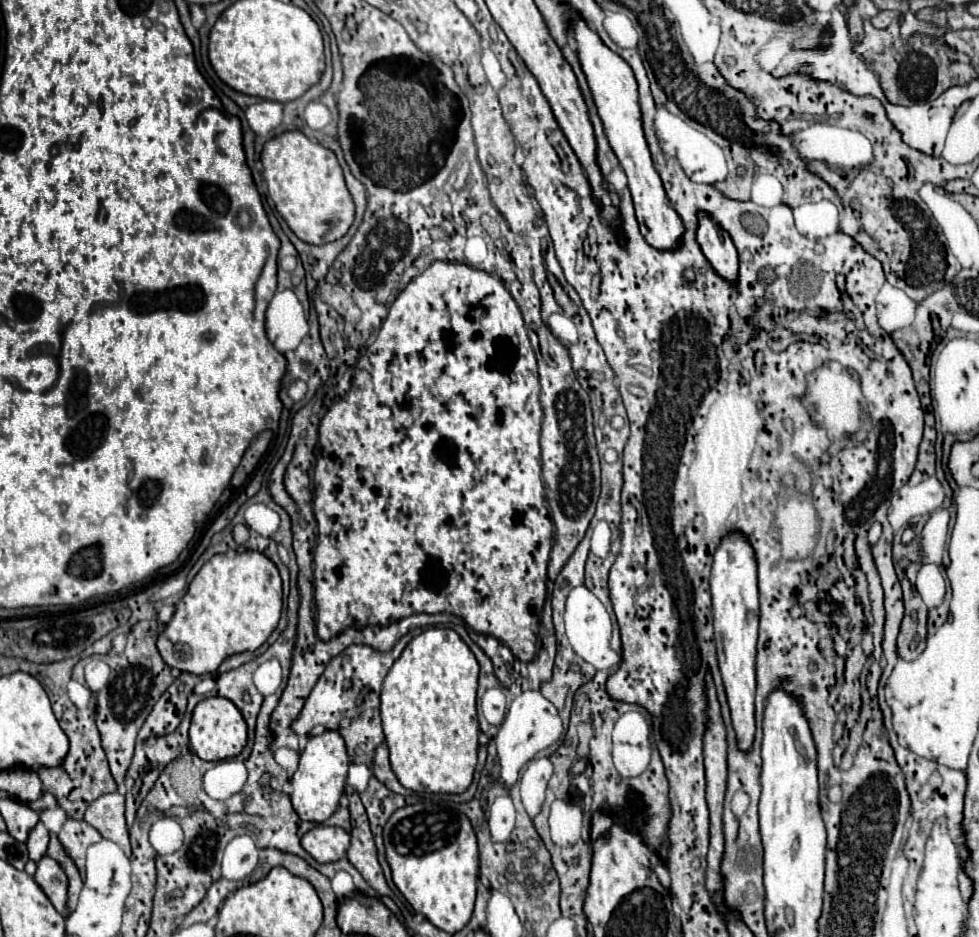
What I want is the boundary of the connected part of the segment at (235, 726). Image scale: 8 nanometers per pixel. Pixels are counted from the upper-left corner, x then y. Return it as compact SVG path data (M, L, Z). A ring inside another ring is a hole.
M208 697L202 699L194 713L192 713L192 725L190 725L190 747L194 753L204 759L204 761L222 761L236 757L248 741L248 731L246 731L246 721L238 707L224 697Z

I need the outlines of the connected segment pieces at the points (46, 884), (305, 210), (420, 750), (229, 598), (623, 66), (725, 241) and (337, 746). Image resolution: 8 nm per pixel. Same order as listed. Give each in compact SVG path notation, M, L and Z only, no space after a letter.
M44 855L38 861L38 869L34 873L36 883L42 887L46 897L52 901L52 905L66 913L66 889L68 889L68 877L62 873L62 867L48 855Z
M286 131L264 145L260 161L264 165L264 179L268 183L268 195L272 197L278 213L284 217L284 221L296 233L296 237L312 245L324 245L348 233L354 221L354 201L350 197L350 191L346 189L344 171L334 151L322 147L320 143L310 141L302 131Z
M432 627L416 635L402 655L390 667L382 685L382 727L390 747L390 763L398 781L418 793L464 793L474 775L478 751L478 717L476 717L478 661L460 635L450 627Z
M242 551L236 557L214 555L192 579L186 595L176 605L176 613L166 629L158 637L158 651L166 665L176 667L180 671L188 671L194 675L214 673L220 663L236 653L256 651L278 625L282 611L282 579L278 567L262 557L258 551Z
M582 15L574 17L570 33L574 33L574 39L578 43L576 53L578 53L582 71L586 75L586 81L590 85L598 115L604 123L604 131L608 135L610 147L614 149L622 169L626 171L628 187L632 191L632 199L634 199L634 207L636 207L636 217L640 223L640 231L652 247L674 249L684 233L684 227L682 227L678 213L668 203L664 185L660 181L658 171L654 169L650 149L648 149L648 143L644 139L640 105L638 105L638 85L636 85L634 73L632 73L630 65L620 55L616 55L614 51L610 51L602 43L598 33L594 29L590 29L588 21Z
M702 211L698 213L698 229L696 229L696 241L706 255L706 259L712 263L712 267L728 279L730 283L738 277L738 253L730 239L730 235L714 223L714 219Z
M326 731L322 735L310 737L306 749L300 753L298 771L290 779L290 783L294 787L294 791L290 795L292 805L302 821L322 823L338 809L340 797L344 793L344 785L346 785L348 765L350 765L350 759L348 759L346 745L344 745L344 739L340 737L340 733Z

